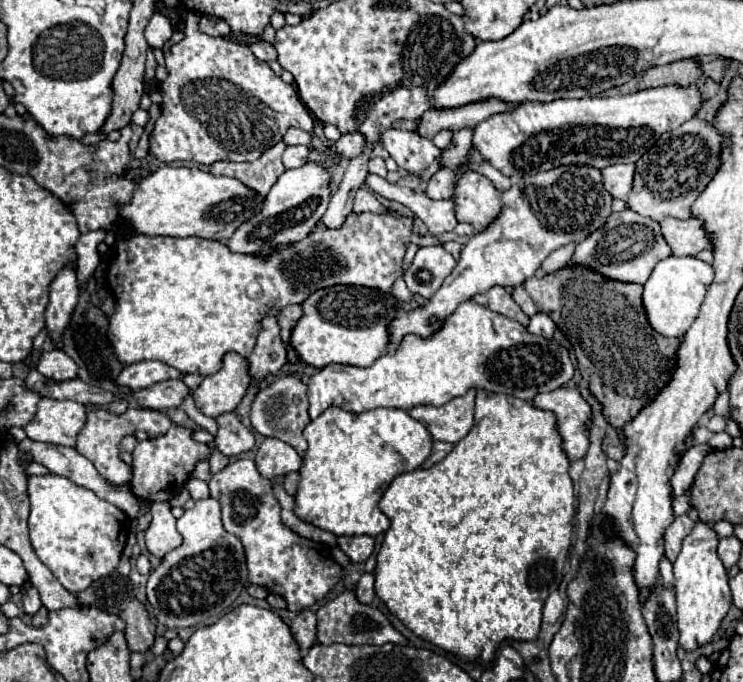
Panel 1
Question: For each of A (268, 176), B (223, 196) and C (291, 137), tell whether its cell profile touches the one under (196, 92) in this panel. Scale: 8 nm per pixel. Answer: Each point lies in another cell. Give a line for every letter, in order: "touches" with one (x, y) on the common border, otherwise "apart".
A: touches (245, 161)
B: touches (175, 163)
C: touches (297, 127)

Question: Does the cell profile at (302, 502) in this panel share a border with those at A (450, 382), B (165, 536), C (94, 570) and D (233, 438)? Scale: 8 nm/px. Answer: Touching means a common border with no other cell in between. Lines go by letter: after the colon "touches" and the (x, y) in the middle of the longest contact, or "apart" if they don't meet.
A: touches (361, 411)
B: apart
C: apart
D: apart

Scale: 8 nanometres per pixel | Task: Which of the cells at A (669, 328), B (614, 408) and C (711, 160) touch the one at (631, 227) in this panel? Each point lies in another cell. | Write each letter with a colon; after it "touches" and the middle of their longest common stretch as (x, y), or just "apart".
A: touches (654, 268)
B: touches (605, 275)
C: touches (644, 215)

